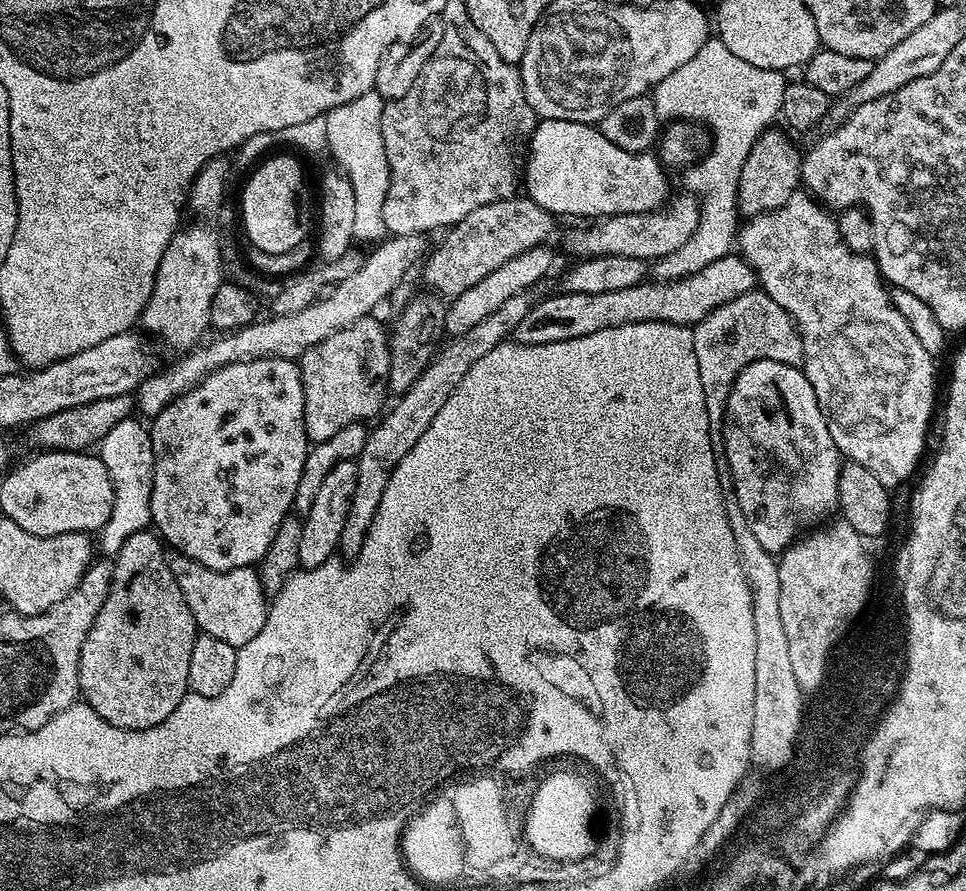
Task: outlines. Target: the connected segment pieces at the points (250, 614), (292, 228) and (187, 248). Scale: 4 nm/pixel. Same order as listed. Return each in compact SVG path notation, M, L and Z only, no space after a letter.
M179 554L169 559L168 565L178 582L178 590L182 590L182 598L186 598L186 606L190 606L190 614L197 629L203 635L230 642L230 646L237 650L246 646L250 638L258 638L258 630L262 630L268 618L270 600L264 595L260 573L255 567L235 568L225 572L210 570Z
M292 156L272 159L261 159L251 169L252 177L244 188L242 232L246 240L256 240L256 244L268 248L268 252L284 252L284 248L292 248L292 244L304 236L304 228L314 228L314 204L308 201L303 166Z
M186 228L177 231L162 254L162 262L158 266L152 297L146 302L142 317L142 328L144 324L145 330L143 329L143 331L145 333L153 332L154 335L161 336L170 347L182 348L180 350L191 349L197 343L195 340L204 331L209 331L210 302L214 302L214 290L218 290L218 286L226 276L225 264L220 256L217 233L212 228L211 230L208 228Z

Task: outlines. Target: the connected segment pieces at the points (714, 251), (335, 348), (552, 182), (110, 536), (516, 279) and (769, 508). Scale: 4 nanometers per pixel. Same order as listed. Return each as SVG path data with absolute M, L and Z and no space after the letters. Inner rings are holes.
M710 38L674 74L666 74L650 95L654 110L658 110L664 122L695 122L708 129L710 151L704 159L683 169L684 184L689 193L701 194L698 230L686 242L664 260L655 261L654 268L660 272L689 274L717 262L733 251L738 240L738 225L742 217L736 207L736 191L742 174L742 166L756 145L756 139L769 131L781 115L784 107L786 78L783 71L760 69L742 62L738 54L730 54L718 38Z
M375 315L364 316L301 354L298 363L304 391L304 429L312 444L334 438L340 426L368 422L381 415L388 392L390 336L376 319ZM332 412L336 412L338 423L332 424Z
M540 120L528 145L522 184L528 187L527 199L557 218L603 218L663 209L669 203L667 175L655 155L622 150L607 140L599 127L569 120Z
M136 418L123 420L118 428L104 435L102 448L108 451L103 457L106 470L111 474L110 482L114 486L114 506L112 517L104 523L98 532L98 548L104 554L115 554L130 538L130 534L145 531L152 524L150 498L152 497L152 433L136 421Z
M539 244L518 254L518 258L510 258L510 262L504 262L502 266L498 266L498 270L482 278L482 282L470 286L470 290L464 290L462 294L451 297L444 323L445 333L452 338L466 334L466 330L478 326L482 318L490 318L490 314L494 314L494 310L498 310L498 306L503 306L509 298L514 298L514 294L532 290L528 288L534 287L556 264L556 252L548 247Z
M759 360L738 374L724 415L722 456L730 466L738 506L767 552L783 553L797 537L837 511L842 453L830 438L818 398L799 367Z

